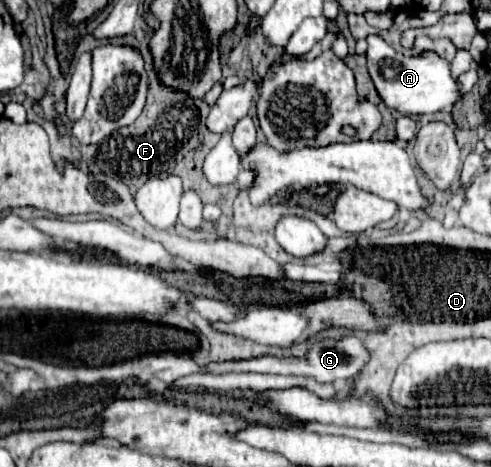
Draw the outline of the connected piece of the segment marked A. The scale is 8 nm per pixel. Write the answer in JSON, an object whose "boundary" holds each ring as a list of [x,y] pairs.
{"boundary":[[[368,36],[368,72],[370,78],[388,108],[400,114],[434,114],[438,110],[450,110],[460,98],[462,88],[458,78],[452,76],[452,62],[438,56],[432,50],[424,50],[420,56],[406,56],[396,52],[380,36]]]}

